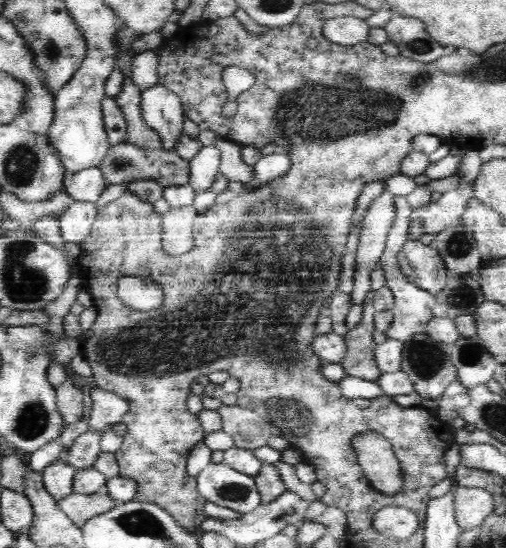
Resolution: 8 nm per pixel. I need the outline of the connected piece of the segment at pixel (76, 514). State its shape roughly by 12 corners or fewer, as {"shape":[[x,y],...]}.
{"shape":[[105,491],[72,493],[58,506],[82,529],[118,502]]}

